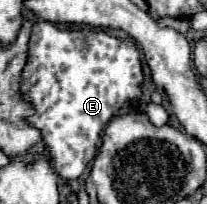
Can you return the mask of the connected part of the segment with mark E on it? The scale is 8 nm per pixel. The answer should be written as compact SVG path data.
M48 21L34 23L18 85L22 101L34 107L28 125L42 133L48 159L62 179L82 177L112 117L142 99L142 83L142 57L134 39L118 39L96 27L60 29Z

